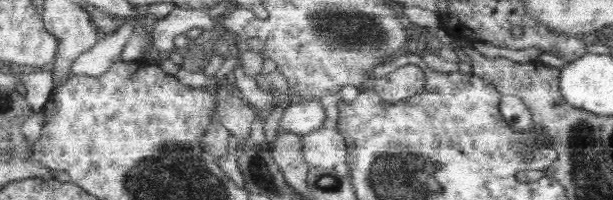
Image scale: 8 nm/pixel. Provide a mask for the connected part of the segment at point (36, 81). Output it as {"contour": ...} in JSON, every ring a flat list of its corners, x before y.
{"contour":[[52,70,28,74,24,72,19,77,23,95,29,101,33,112,38,113,47,104,47,100,49,100,55,90]]}

